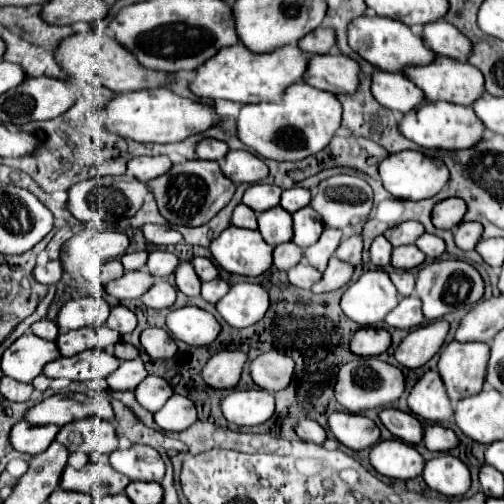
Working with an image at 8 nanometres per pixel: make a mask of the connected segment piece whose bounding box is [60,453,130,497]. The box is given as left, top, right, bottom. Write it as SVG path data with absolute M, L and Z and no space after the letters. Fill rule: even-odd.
M92 453L99 455L99 463L88 463L82 469L66 467L60 487L72 491L84 491L90 495L118 495L124 493L130 479L110 467L108 457L111 453Z

